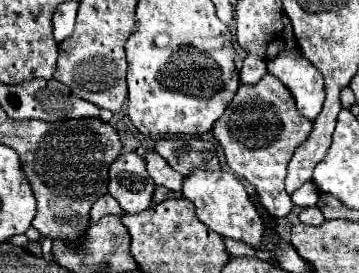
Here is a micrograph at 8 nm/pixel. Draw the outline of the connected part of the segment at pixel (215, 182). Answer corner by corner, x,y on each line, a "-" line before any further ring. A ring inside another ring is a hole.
194,170
188,178
184,178
184,186
182,186
182,194
192,200
192,204
196,206
196,214
198,218
214,232
218,232
220,236
228,236
234,240
242,240
246,244
250,244
252,248
256,248
266,232
242,180
238,176
234,176
232,172
208,172
208,170

